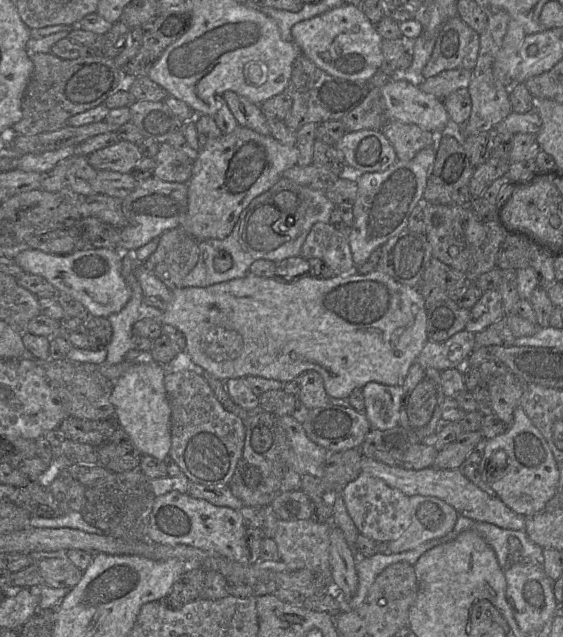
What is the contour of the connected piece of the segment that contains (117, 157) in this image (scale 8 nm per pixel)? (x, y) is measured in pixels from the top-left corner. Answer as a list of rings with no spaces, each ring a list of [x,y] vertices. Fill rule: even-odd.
[[[120,140],[87,156],[88,163],[96,170],[111,170],[131,173],[143,158],[139,147],[132,142]]]

